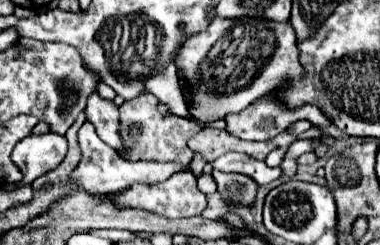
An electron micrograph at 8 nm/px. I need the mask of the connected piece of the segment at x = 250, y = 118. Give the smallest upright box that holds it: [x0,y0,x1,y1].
[225,92,331,142]

